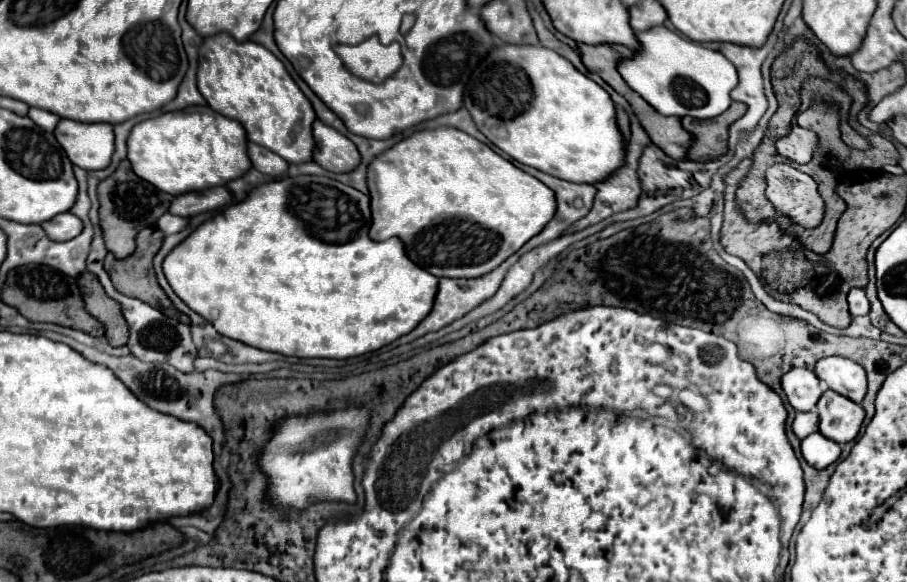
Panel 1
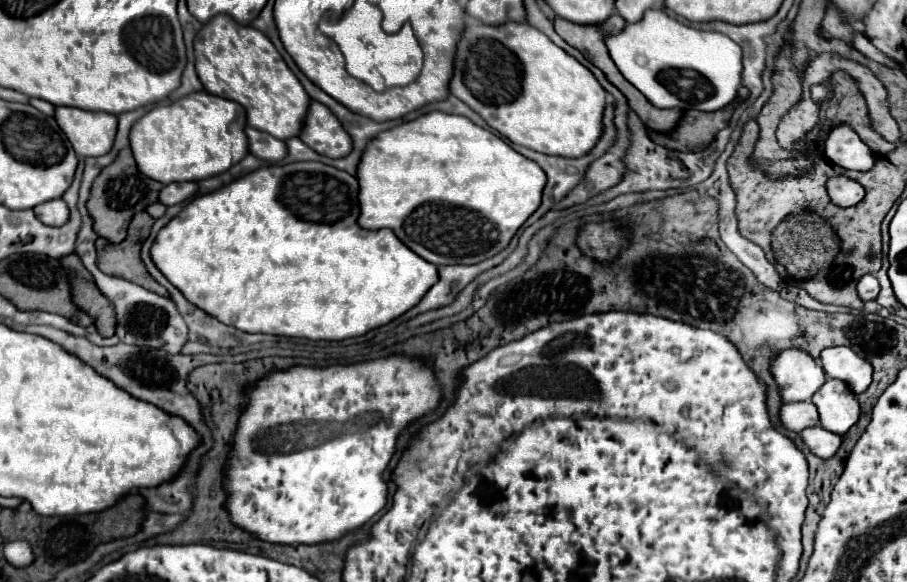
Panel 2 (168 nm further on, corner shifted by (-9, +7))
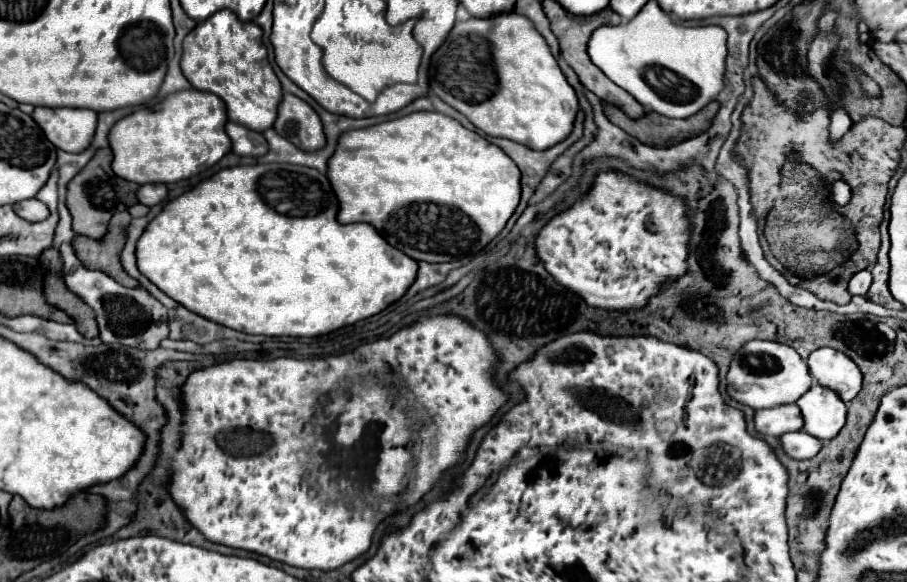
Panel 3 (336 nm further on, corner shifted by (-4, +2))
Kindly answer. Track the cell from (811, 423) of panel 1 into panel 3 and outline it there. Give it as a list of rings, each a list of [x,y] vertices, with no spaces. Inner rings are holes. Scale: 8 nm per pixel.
[[[795,403],[771,407],[771,409],[759,409],[755,411],[753,423],[757,433],[773,435],[773,437],[781,437],[787,431],[799,431],[803,427],[803,419]]]

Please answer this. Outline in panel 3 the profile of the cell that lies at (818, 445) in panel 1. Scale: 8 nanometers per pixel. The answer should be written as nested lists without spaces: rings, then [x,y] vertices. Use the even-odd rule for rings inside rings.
[[[803,429],[801,431],[789,431],[779,441],[783,445],[783,451],[789,457],[793,457],[793,459],[815,457],[817,455],[817,449],[821,449],[821,441],[815,439],[815,437],[811,437]]]

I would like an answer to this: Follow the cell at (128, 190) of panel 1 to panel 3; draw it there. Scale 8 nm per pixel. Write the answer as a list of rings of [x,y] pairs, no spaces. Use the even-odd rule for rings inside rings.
[[[97,149],[97,153],[93,155],[93,159],[81,169],[81,173],[77,173],[69,183],[67,183],[67,199],[65,205],[73,217],[73,231],[77,235],[85,235],[85,237],[95,237],[101,239],[105,235],[109,217],[113,213],[125,211],[125,195],[127,195],[127,207],[135,205],[135,191],[137,191],[137,183],[129,183],[117,175],[113,175],[111,169],[111,149]]]

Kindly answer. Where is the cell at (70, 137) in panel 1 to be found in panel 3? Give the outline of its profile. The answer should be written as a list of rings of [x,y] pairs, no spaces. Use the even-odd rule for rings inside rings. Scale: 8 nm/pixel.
[[[35,107],[31,117],[41,127],[45,139],[67,153],[87,149],[97,125],[97,113],[91,109]]]

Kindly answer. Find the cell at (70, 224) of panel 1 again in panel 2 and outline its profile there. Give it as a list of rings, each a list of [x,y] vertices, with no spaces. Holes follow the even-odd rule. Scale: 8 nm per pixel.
[[[52,200],[34,208],[40,222],[48,226],[64,226],[70,220],[70,210],[64,200]]]

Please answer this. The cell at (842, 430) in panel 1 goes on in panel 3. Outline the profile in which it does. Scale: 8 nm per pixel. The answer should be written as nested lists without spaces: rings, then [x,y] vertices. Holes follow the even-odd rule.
[[[813,385],[805,395],[797,399],[797,407],[803,417],[803,431],[827,441],[833,439],[845,425],[845,403],[827,387]]]

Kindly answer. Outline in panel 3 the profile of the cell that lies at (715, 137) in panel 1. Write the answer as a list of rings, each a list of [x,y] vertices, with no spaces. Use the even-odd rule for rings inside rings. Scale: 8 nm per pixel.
[[[709,103],[699,113],[687,119],[669,119],[661,117],[653,111],[647,111],[639,119],[629,119],[621,109],[613,105],[603,105],[603,111],[611,123],[621,127],[625,133],[637,137],[639,141],[647,145],[659,145],[669,147],[677,141],[683,141],[685,137],[693,137],[697,133],[703,133],[709,127],[709,121],[713,119],[713,113],[717,113],[717,105]]]

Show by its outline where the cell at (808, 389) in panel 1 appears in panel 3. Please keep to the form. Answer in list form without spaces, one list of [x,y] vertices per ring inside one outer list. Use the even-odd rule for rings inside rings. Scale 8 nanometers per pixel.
[[[747,341],[731,359],[727,371],[729,397],[751,409],[767,409],[785,403],[795,403],[813,385],[807,365],[799,353],[779,341]]]

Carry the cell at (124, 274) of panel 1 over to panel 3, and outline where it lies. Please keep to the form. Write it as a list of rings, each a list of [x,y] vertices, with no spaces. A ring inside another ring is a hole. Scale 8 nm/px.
[[[127,211],[115,213],[109,221],[109,227],[103,239],[77,235],[71,245],[75,249],[75,255],[83,261],[83,265],[89,265],[89,269],[101,269],[103,273],[113,277],[117,283],[125,287],[137,287],[139,281],[129,277],[119,263],[119,251],[123,249],[125,229],[129,221],[131,221],[131,215]]]

